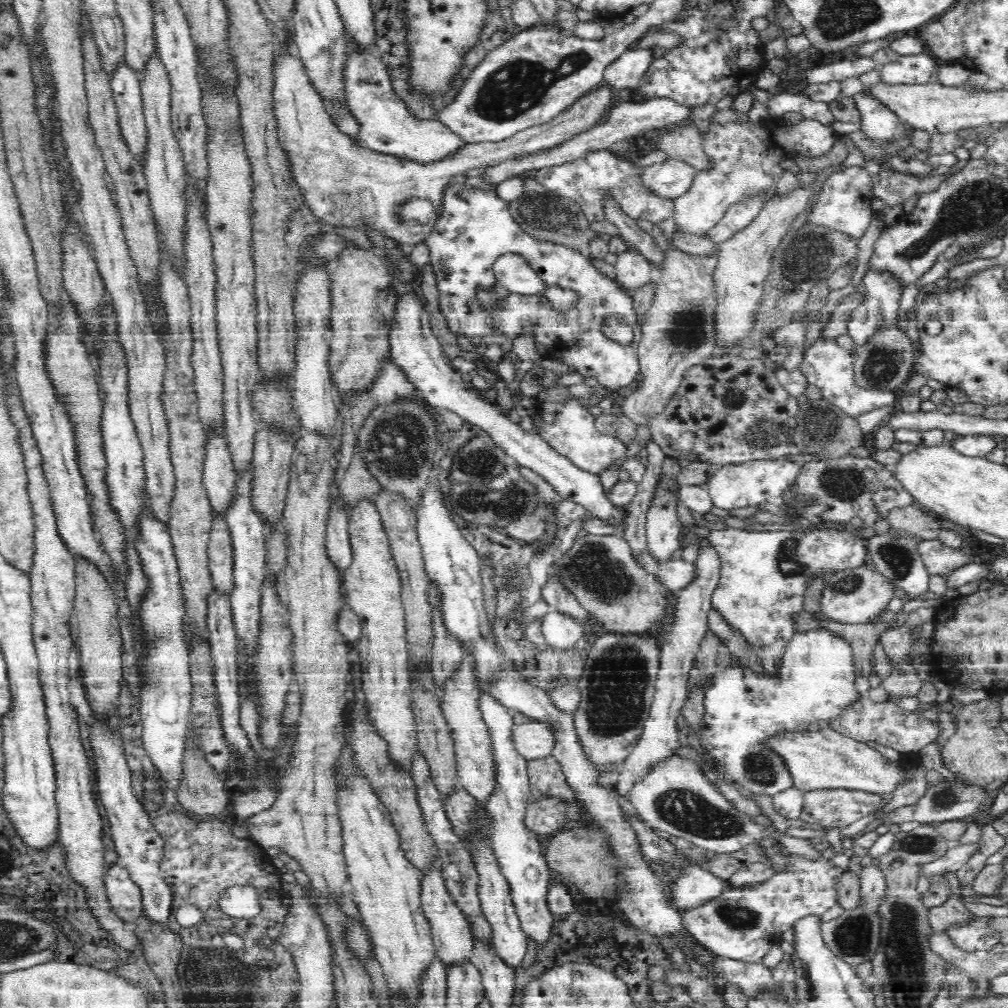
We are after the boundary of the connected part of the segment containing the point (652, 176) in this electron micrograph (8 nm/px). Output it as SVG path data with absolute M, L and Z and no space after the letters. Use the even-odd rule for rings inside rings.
M667 159L644 168L638 182L646 194L672 200L682 196L690 188L693 170L683 162Z

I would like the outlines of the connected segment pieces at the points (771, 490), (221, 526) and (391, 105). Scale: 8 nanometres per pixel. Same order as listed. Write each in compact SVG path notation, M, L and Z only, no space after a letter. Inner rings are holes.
M801 461L750 462L740 467L728 465L720 468L706 486L715 506L730 511L778 498L792 484L800 470Z
M213 519L210 542L208 544L209 570L214 587L224 589L230 594L232 545L230 535L224 522L215 522Z
M348 38L348 41L350 41L350 45L352 45L352 47L354 47L354 54L352 54L352 58L350 58L350 62L348 62L348 68L346 68L346 98L348 99L350 111L352 111L352 113L354 113L354 116L356 116L356 119L358 119L358 121L360 121L360 127L361 127L361 138L360 139L362 139L362 141L364 141L364 143L366 143L366 146L368 146L368 148L370 148L370 150L374 150L380 154L394 156L398 160L407 160L408 162L417 162L418 164L434 164L434 163L438 163L438 162L444 162L444 160L452 160L452 158L456 158L456 156L458 156L458 154L460 154L460 152L462 152L462 150L466 150L469 142L466 142L466 140L464 140L464 138L461 138L458 134L456 134L456 132L453 132L450 128L448 128L448 126L446 126L446 124L438 122L437 120L430 119L430 118L422 119L422 117L418 117L418 115L416 115L416 112L412 111L412 109L410 109L410 107L408 107L408 105L406 105L406 101L404 101L404 99L402 99L402 97L400 97L400 95L398 95L398 93L396 93L396 91L394 91L394 87L392 86L392 81L390 80L390 75L388 74L387 68L384 66L384 64L382 64L382 61L378 58L378 55L376 55L376 53L374 54L374 56L365 56L365 54L361 54L361 52L359 52L359 50L355 50L355 46L353 46L353 42L351 42L351 40L349 40L349 38Z

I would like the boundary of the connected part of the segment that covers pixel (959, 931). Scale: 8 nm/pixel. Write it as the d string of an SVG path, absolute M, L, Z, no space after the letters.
M980 918L970 926L964 928L952 928L950 930L950 938L954 943L954 947L968 955L979 951L988 951L1000 942L1000 934L992 932L986 928L989 918Z

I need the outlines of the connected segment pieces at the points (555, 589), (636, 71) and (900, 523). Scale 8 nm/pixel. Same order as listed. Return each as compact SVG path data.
M553 576L548 579L543 587L542 598L546 601L550 610L559 612L559 614L566 616L582 627L584 638L588 638L590 643L595 640L595 637L599 634L597 623L570 593L555 583Z
M632 48L604 72L605 82L623 88L634 88L641 84L642 74L654 62L654 48Z
M914 504L894 507L886 518L898 532L916 535L922 540L938 539L941 531L939 517Z

